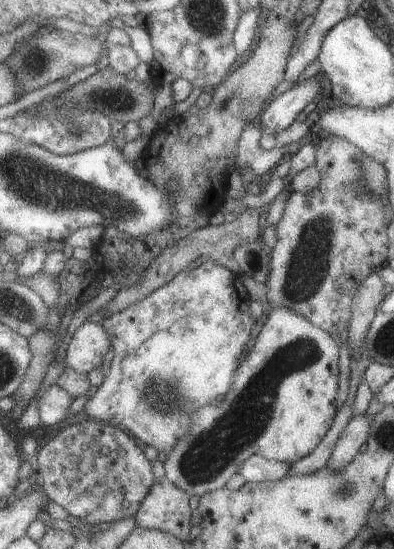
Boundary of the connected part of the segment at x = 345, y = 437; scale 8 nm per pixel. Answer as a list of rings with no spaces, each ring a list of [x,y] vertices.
[[[365,412],[357,414],[345,425],[329,457],[327,467],[336,471],[343,470],[357,456],[368,440],[373,419]]]

